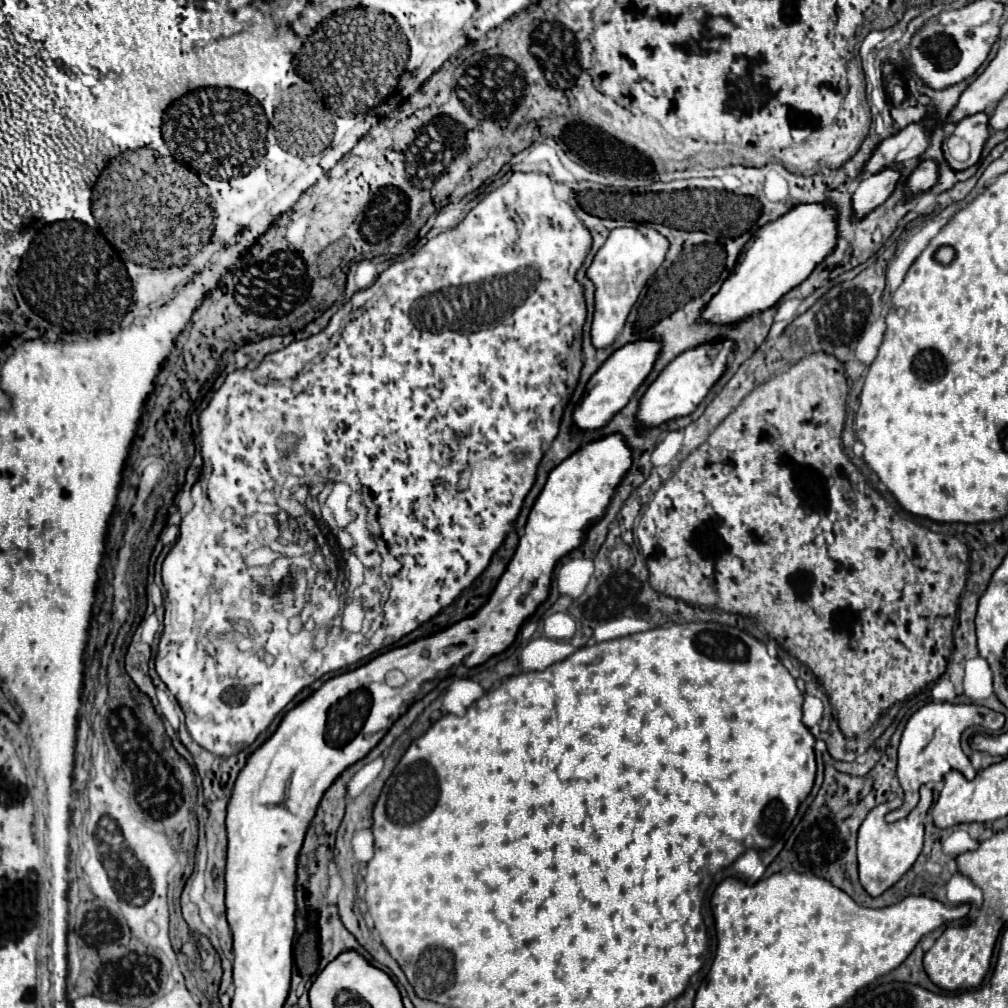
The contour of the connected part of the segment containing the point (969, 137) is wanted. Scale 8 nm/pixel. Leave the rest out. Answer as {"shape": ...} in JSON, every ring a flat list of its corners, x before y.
{"shape":[[986,112,968,116,968,118,964,118,964,120,956,126,954,136,966,140,970,152,968,152,968,158,962,160,962,162,956,160,956,158,952,158,952,156,948,156,948,154,944,154,946,162,950,164,950,168,952,168,954,172,966,170,966,168,970,168,970,166,974,166,974,164,978,162,980,152,982,152,982,146,984,146,986,138,990,136,988,132,990,132,990,130,988,130,988,114,986,114]]}

